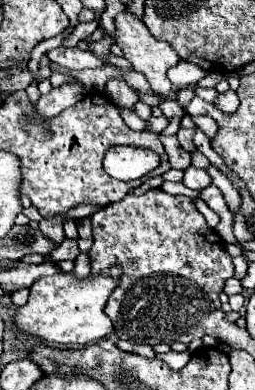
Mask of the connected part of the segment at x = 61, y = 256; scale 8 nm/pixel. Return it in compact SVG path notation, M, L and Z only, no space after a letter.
M64 239L60 246L51 253L51 259L53 262L62 260L74 261L79 253L80 250L76 240Z

